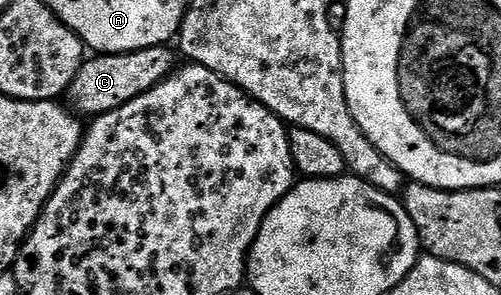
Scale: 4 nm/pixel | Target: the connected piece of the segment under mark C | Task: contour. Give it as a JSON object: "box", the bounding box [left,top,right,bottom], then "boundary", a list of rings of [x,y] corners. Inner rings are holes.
{"box":[70,45,177,119],"boundary":[[[154,45],[132,53],[88,56],[84,60],[81,71],[77,71],[77,79],[73,79],[71,84],[70,108],[87,119],[94,119],[103,113],[119,109],[125,103],[137,99],[137,95],[145,95],[145,91],[149,91],[157,83],[165,80],[176,68],[175,57],[177,58],[176,50],[167,45]]]}

